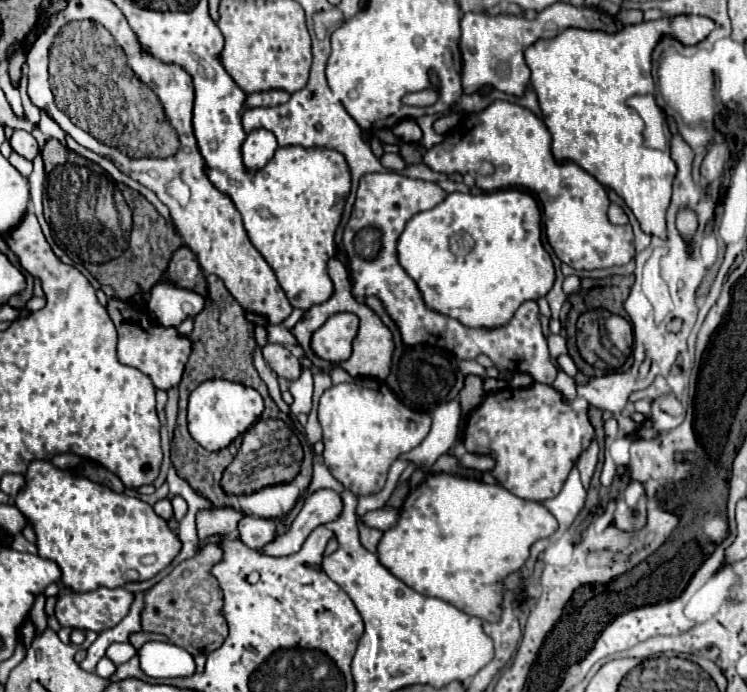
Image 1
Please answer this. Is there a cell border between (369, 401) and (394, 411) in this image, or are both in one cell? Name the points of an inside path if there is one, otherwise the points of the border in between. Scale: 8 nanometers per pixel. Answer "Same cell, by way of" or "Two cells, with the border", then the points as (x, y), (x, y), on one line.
Same cell, by way of (380, 411)

